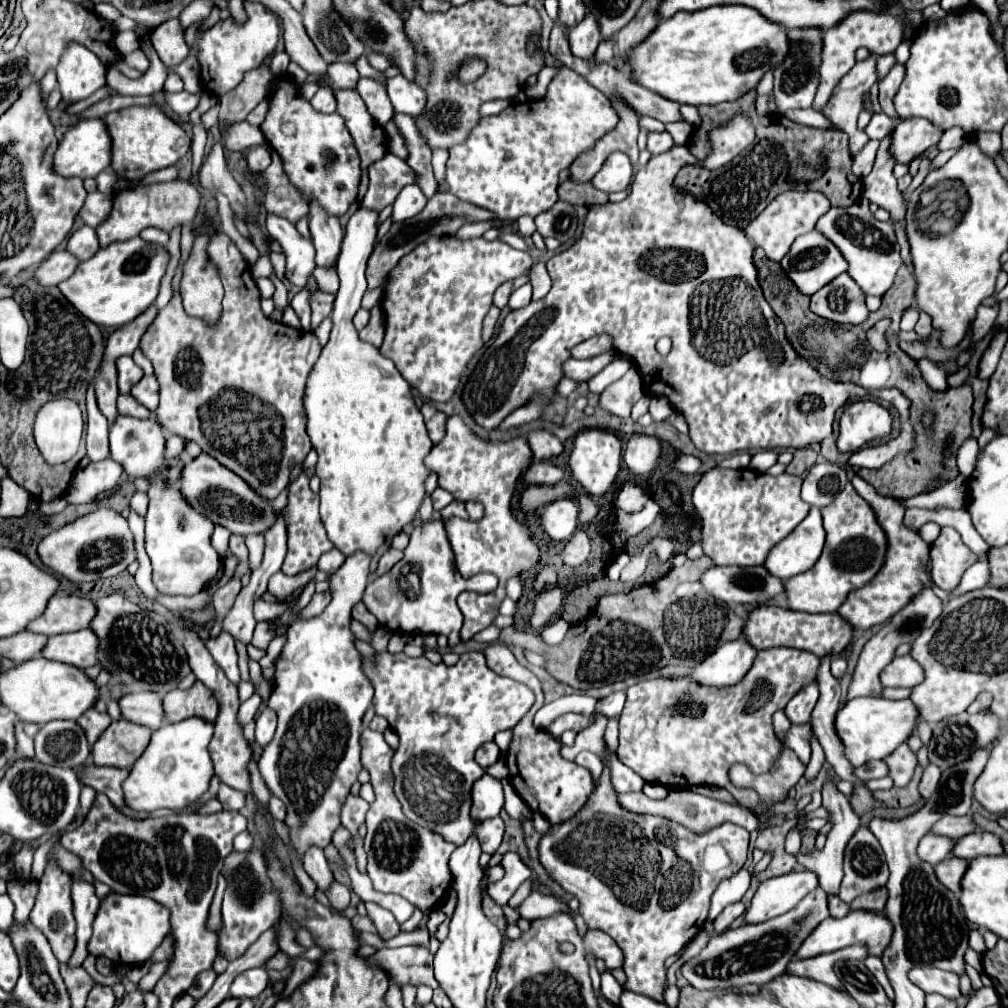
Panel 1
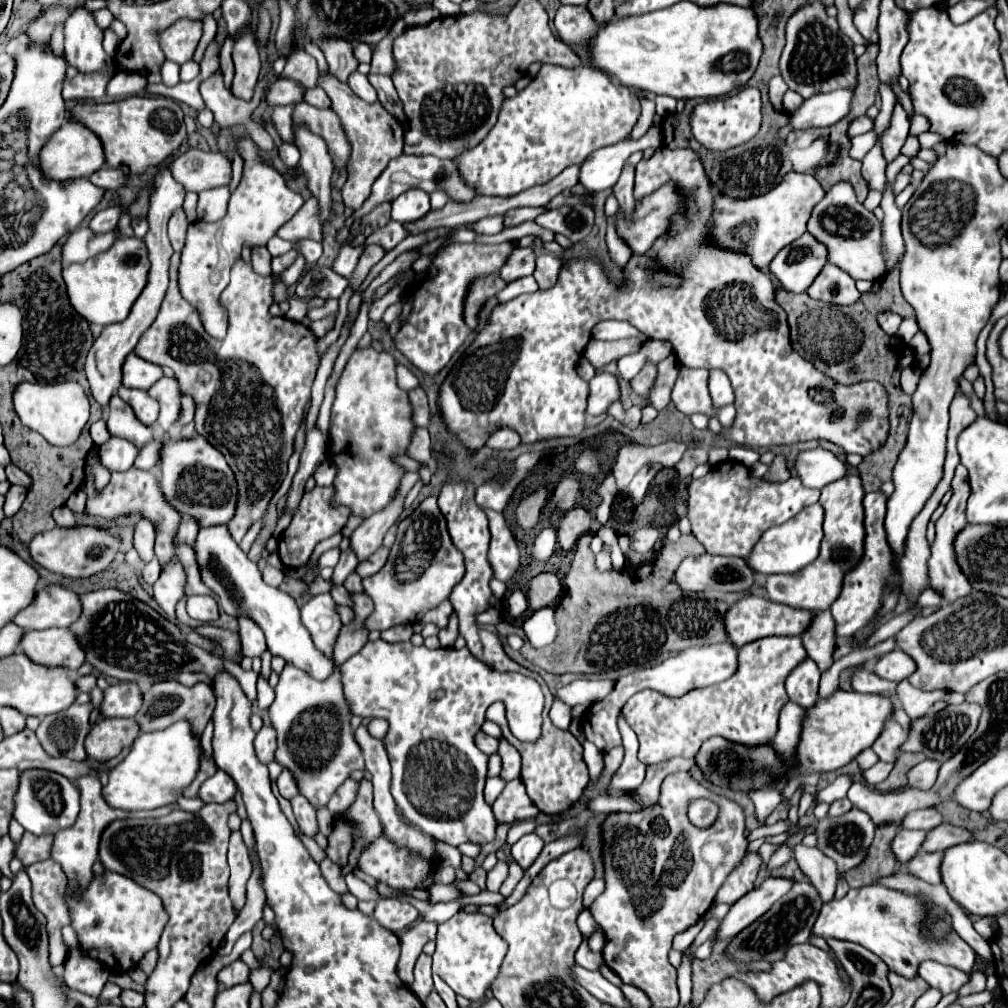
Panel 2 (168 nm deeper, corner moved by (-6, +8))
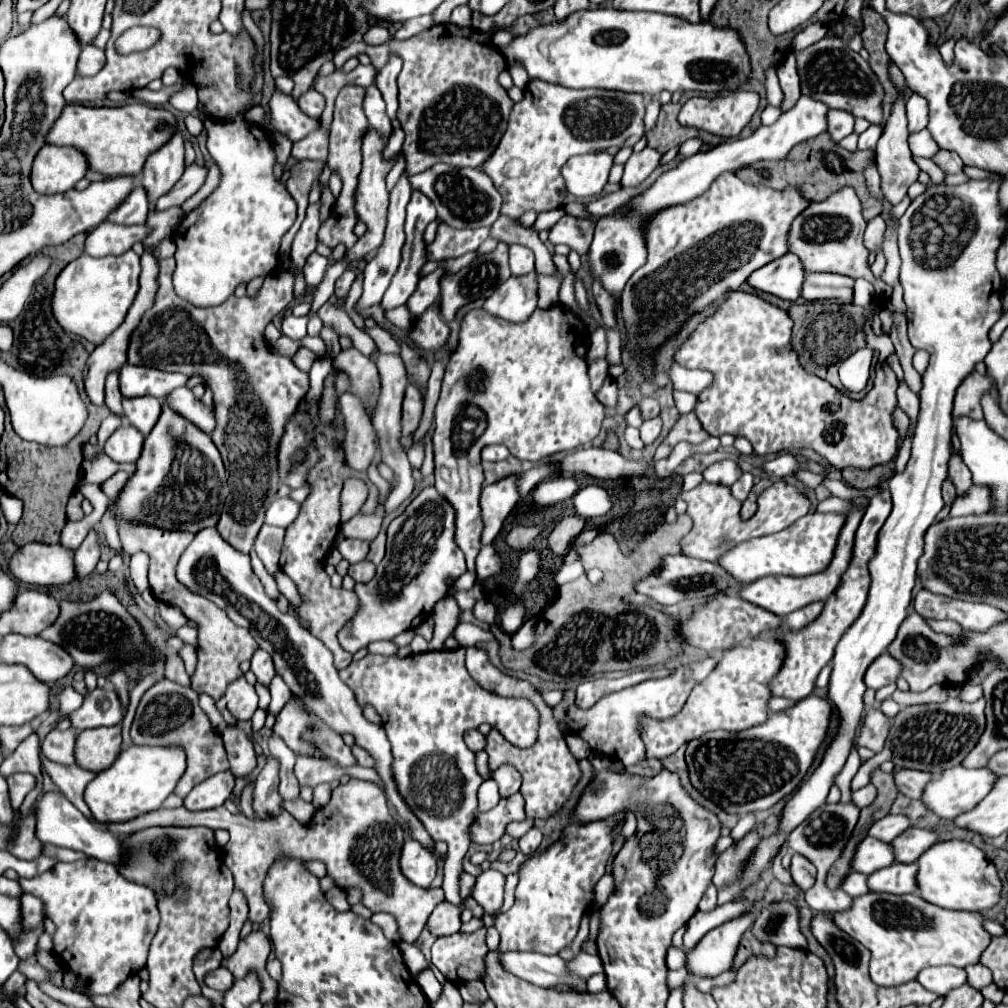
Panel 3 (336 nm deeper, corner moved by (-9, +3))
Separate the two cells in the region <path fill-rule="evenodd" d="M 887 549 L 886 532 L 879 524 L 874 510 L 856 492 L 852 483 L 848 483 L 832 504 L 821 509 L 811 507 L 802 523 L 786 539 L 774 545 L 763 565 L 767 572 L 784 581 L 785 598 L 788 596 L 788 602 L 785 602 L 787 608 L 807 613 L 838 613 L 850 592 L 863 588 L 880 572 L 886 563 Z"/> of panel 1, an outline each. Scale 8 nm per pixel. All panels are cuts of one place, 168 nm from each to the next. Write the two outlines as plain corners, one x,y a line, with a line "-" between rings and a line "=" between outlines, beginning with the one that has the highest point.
852,483
846,484
832,504
821,508
821,514
824,530
826,530
826,543
820,558
809,571
784,581
785,598
788,596
788,602
785,602
785,606
791,610
807,613
838,613
850,592
866,586
886,563
888,549
886,532
879,524
870,504
856,492
=
811,507
808,516
768,554
767,572
783,581
814,567
826,543
821,509

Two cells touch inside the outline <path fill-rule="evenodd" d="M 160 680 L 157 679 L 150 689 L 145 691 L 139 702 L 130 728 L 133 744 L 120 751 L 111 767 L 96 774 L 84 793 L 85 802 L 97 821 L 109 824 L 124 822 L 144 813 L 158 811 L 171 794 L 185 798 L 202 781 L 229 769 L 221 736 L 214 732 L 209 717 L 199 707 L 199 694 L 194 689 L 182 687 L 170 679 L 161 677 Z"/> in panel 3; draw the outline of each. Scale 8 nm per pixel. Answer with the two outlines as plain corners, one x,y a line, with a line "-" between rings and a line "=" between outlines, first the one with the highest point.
161,677
160,680
157,679
142,695
130,728
131,739
134,745
183,747
187,754
187,767
175,787
174,794
185,798
202,781
227,771
228,759
220,734
214,732
209,717
199,707
199,694
194,689
182,687
170,679
=
134,745
121,750
113,765
96,774
84,793
84,799
97,821
117,823
130,821
162,808
184,775
187,754
180,745

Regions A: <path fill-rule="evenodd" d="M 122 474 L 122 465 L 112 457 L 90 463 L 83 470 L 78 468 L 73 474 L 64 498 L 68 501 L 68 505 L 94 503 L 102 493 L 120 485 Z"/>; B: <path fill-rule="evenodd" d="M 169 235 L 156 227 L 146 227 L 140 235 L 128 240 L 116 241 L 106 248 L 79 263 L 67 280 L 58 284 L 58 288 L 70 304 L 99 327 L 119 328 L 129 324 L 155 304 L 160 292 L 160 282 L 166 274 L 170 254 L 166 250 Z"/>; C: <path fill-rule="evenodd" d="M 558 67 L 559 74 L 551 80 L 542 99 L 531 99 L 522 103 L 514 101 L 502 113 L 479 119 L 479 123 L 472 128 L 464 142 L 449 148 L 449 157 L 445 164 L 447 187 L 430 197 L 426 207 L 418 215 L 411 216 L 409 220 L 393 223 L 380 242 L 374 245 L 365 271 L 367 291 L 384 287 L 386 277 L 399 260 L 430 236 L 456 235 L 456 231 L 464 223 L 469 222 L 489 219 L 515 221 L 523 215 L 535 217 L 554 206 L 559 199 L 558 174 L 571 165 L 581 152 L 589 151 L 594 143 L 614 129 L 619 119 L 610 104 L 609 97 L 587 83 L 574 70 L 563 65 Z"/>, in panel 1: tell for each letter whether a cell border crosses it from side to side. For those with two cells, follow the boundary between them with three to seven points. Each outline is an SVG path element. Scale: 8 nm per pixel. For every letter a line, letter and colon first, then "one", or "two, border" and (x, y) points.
A: one
B: two, border (139, 237), (152, 243), (165, 247)
C: two, border (446, 188), (460, 199), (488, 209), (495, 218)

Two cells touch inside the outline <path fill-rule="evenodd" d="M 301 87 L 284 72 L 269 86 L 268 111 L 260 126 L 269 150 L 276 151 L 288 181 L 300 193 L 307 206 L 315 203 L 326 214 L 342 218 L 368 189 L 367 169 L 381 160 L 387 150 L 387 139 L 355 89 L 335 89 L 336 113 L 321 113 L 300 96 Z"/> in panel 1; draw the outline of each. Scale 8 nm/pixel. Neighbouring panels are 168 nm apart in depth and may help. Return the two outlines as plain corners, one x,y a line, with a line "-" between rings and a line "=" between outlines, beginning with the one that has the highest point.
284,72
275,76
269,86
268,111
260,129
269,150
278,153
288,181
296,187
305,204
315,203
328,216
340,219
352,204
360,201
361,159
342,116
318,112
310,101
300,96
300,90
292,74
=
335,89
335,101
336,113
344,119
361,159
363,174
358,193
361,200
368,189
367,169
388,153
386,135
382,125
367,112
366,105
355,89

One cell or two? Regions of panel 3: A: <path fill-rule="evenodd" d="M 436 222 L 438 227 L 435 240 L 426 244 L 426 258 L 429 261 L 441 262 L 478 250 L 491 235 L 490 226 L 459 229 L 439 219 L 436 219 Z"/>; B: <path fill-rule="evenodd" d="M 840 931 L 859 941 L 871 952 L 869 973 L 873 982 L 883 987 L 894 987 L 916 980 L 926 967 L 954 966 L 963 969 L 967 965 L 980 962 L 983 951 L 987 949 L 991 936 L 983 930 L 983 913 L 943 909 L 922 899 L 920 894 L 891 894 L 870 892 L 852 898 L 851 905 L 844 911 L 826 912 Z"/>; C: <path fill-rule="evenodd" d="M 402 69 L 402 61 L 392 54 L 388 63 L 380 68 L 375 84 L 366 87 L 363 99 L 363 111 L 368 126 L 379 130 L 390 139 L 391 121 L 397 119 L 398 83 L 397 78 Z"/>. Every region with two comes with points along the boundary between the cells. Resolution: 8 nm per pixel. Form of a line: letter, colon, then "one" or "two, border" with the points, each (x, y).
A: one
B: one
C: two, border (373, 84), (378, 88), (385, 104), (386, 115), (391, 120)

